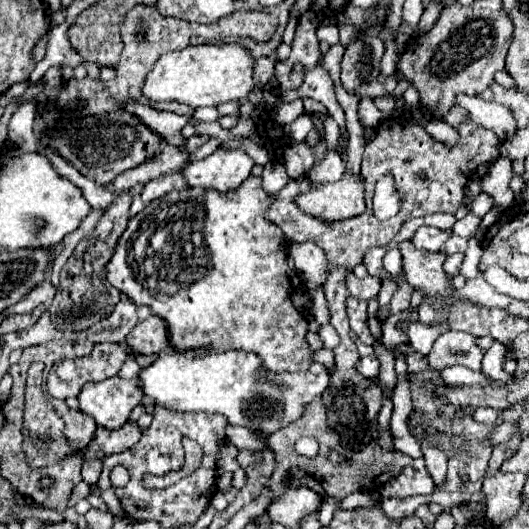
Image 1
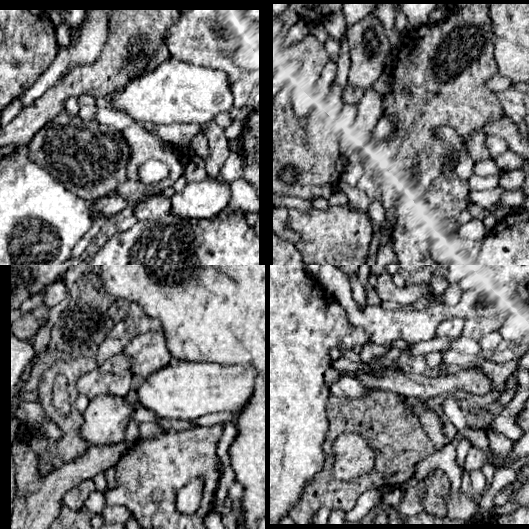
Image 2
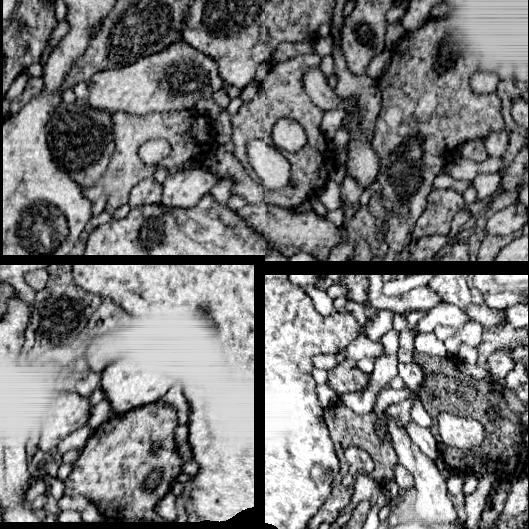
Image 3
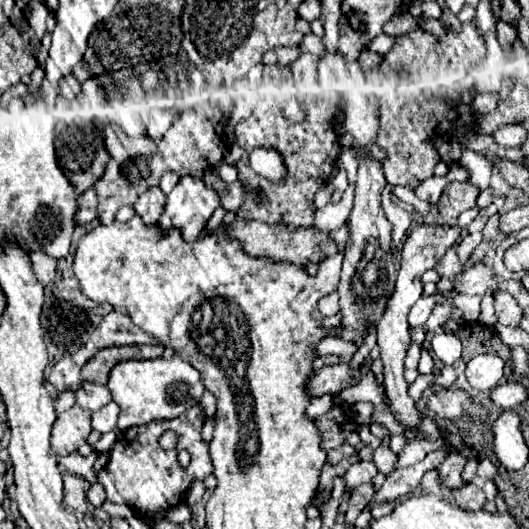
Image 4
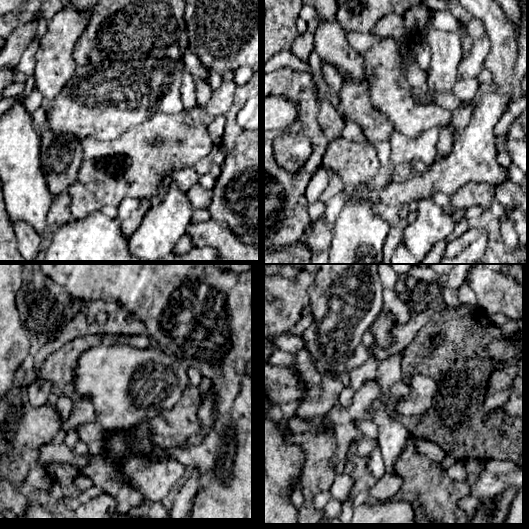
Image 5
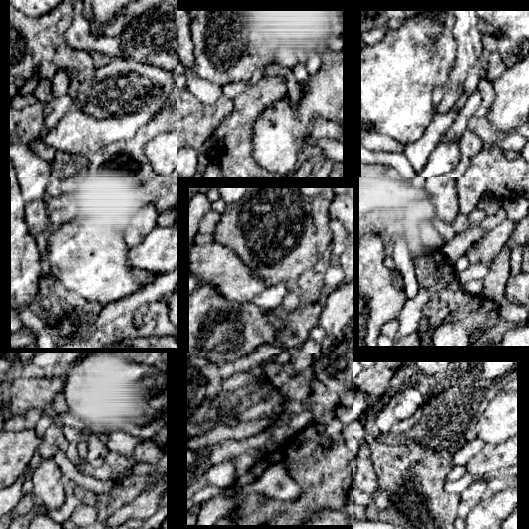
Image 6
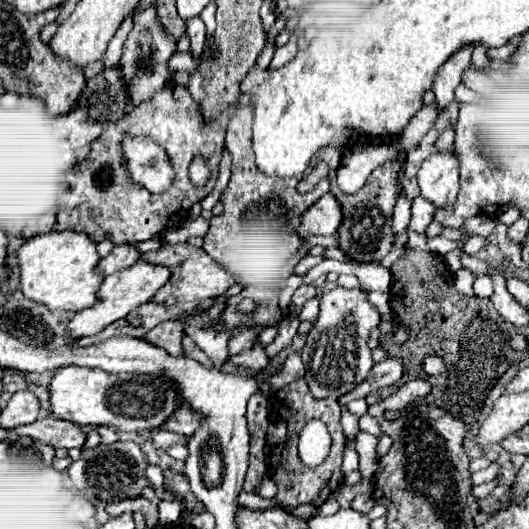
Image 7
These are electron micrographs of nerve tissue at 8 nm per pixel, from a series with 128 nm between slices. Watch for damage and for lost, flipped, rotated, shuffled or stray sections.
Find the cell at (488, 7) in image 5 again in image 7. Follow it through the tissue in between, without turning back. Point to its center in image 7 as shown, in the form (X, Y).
(510, 48)

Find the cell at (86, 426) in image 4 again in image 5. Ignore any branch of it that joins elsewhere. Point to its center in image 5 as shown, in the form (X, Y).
(40, 425)

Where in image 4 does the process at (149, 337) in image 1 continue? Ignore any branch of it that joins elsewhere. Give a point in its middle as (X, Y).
(95, 372)

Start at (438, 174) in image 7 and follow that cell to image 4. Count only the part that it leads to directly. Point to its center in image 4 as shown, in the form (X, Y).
(427, 244)

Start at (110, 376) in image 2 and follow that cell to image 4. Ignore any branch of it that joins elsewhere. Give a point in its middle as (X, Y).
(90, 398)

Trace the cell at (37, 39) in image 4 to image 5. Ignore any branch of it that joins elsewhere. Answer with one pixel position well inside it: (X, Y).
(28, 64)

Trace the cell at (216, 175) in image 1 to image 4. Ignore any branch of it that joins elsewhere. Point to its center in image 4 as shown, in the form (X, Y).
(190, 206)

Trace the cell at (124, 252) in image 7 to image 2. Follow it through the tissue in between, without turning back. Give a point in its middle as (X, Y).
(156, 207)

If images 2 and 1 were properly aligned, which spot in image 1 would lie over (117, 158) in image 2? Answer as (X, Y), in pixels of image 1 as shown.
(119, 142)

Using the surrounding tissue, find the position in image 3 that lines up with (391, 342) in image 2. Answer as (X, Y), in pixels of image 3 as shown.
(374, 349)

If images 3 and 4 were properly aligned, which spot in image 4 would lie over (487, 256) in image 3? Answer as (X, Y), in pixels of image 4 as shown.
(500, 252)

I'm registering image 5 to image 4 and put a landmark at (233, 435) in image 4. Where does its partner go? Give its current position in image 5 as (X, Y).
(213, 424)

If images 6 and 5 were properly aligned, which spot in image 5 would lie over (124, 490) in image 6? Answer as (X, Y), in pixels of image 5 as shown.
(119, 478)

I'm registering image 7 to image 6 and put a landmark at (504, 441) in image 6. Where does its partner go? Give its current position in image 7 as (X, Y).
(526, 427)

